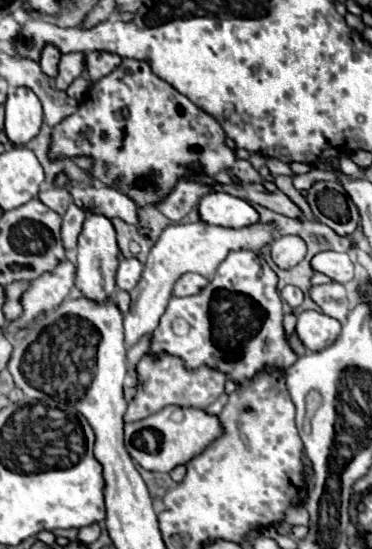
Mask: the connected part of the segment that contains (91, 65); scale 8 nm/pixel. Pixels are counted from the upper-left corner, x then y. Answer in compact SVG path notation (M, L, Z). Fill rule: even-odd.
M88 52L86 54L86 70L88 70L88 80L96 82L102 76L110 74L118 64L122 62L120 56L108 54L108 52Z

